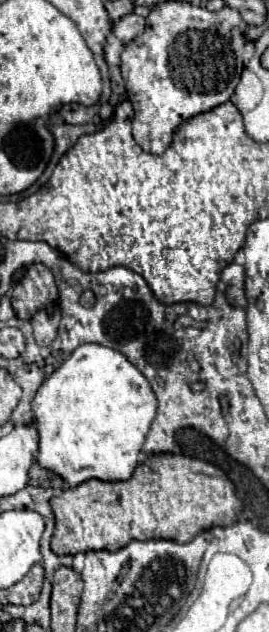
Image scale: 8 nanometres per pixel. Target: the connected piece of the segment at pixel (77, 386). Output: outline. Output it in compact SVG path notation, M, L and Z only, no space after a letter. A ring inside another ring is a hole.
M82 344L52 376L44 380L32 400L34 424L40 434L38 464L62 476L62 480L72 488L90 478L108 482L128 480L138 464L146 459L142 447L156 416L156 408L158 400L150 382L122 352L102 344Z

